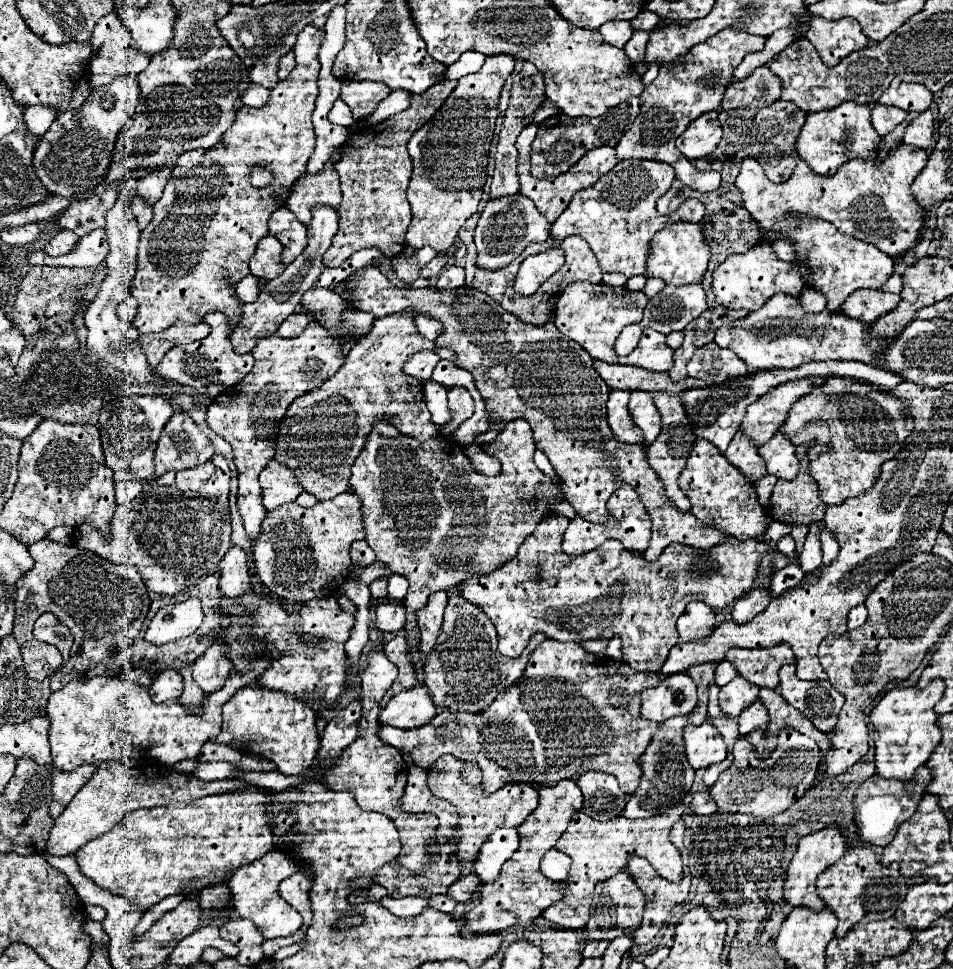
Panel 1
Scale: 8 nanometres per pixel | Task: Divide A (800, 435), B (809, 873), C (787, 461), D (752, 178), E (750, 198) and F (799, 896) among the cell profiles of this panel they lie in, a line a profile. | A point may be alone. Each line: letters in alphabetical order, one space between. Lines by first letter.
A
B F
C
D E

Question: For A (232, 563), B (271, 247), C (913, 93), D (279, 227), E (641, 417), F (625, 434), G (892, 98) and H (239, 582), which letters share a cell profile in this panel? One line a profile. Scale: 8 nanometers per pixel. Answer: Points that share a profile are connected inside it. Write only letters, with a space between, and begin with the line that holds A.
A H
B
C G
D
E
F

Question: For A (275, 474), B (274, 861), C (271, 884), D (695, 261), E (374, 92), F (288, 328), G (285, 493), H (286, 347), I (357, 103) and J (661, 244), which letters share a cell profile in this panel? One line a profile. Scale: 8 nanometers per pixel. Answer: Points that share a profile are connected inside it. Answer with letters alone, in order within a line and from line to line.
A G
B C
D J
E I
F
H

